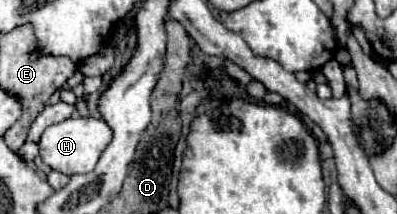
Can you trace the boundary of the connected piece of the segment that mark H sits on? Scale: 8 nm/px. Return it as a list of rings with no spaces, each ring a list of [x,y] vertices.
[[[67,118],[55,126],[49,126],[41,140],[39,140],[39,154],[47,166],[53,170],[59,170],[67,176],[71,174],[87,174],[95,168],[99,156],[109,146],[113,138],[113,130],[107,126],[107,122],[97,118]]]

